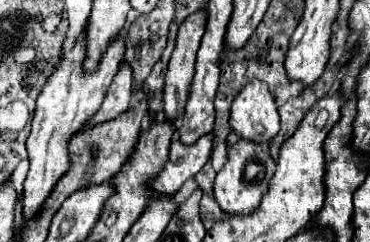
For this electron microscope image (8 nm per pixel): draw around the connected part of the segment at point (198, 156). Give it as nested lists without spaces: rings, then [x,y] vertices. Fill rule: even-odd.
[[[214,133],[200,137],[194,145],[184,145],[178,139],[170,143],[170,161],[164,171],[150,183],[154,189],[154,197],[160,193],[174,195],[188,177],[194,177],[210,159]]]

